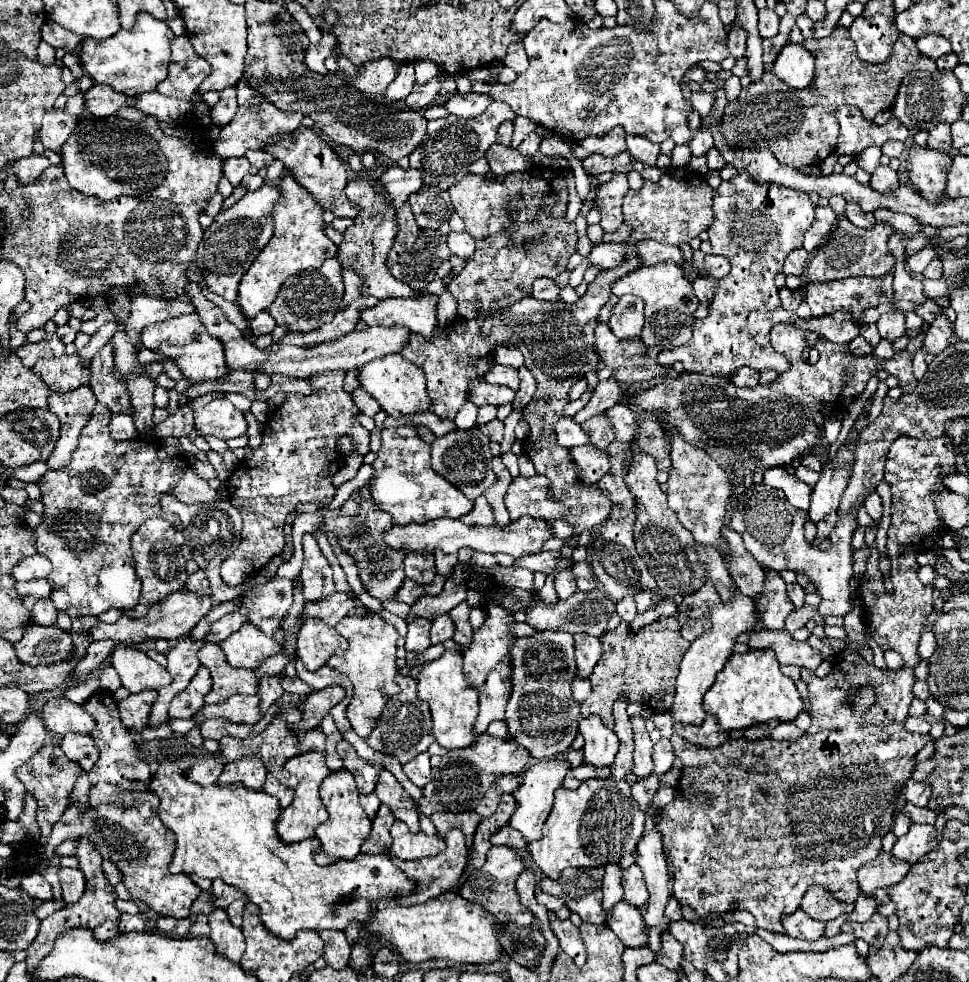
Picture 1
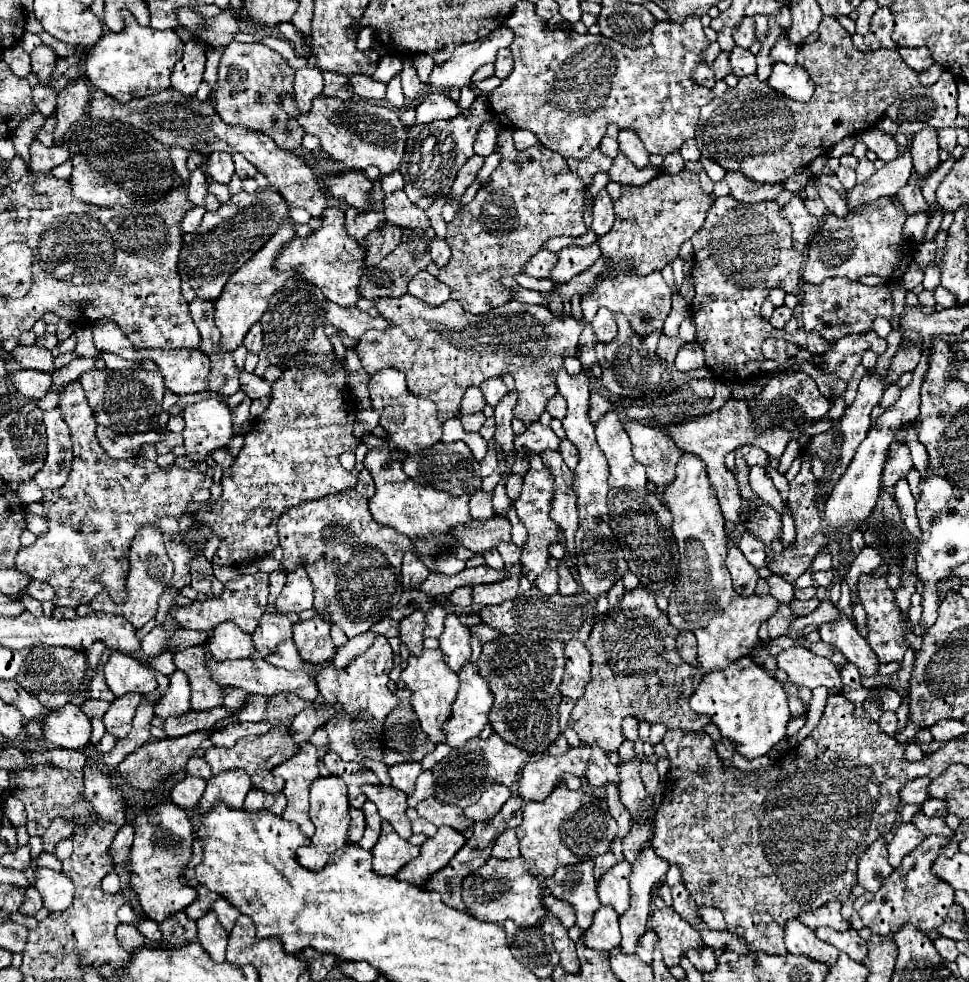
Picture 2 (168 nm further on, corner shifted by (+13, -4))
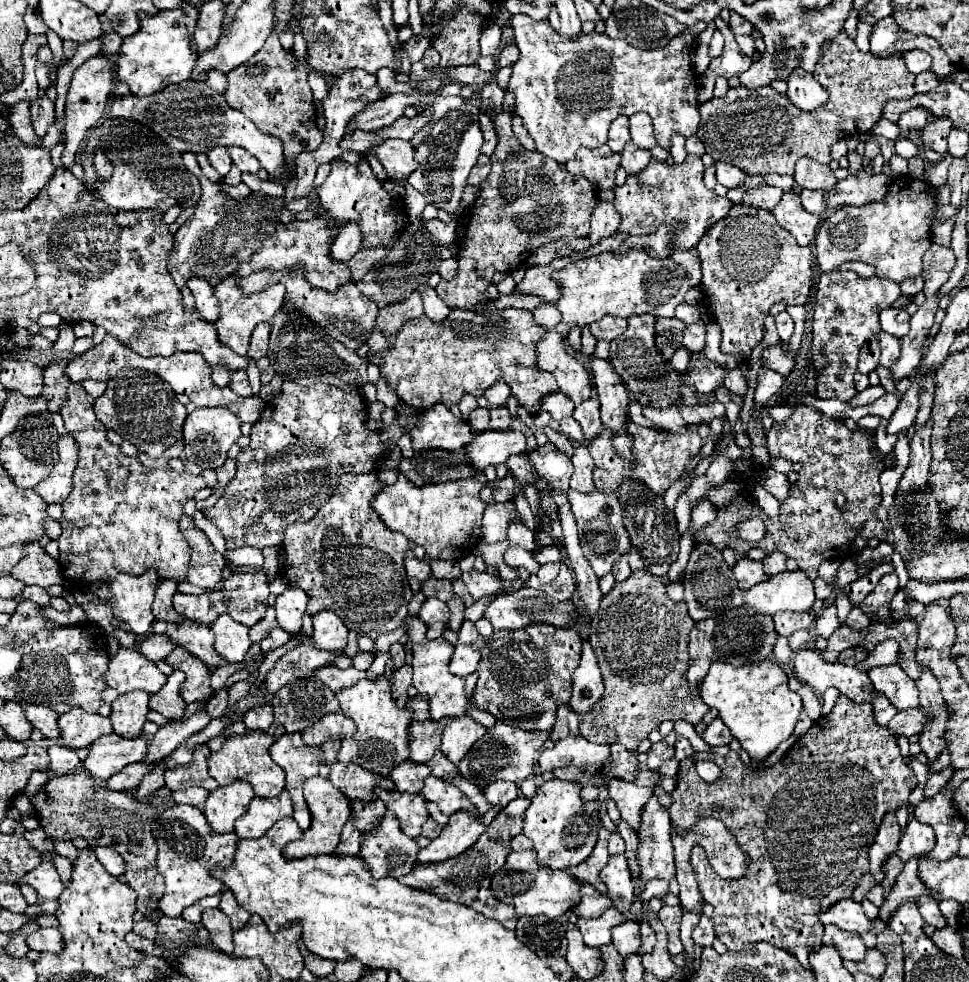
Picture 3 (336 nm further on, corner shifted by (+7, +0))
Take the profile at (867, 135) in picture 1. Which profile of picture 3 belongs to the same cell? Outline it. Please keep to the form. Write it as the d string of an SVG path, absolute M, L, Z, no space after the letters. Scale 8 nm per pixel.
M911 109L907 113L903 113L897 121L897 125L901 129L923 129L927 123L931 123L935 117L931 117L931 113L923 113L923 109Z

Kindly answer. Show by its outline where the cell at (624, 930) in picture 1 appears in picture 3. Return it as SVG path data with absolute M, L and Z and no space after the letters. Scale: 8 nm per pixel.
M609 907L601 917L597 919L581 919L579 917L579 931L583 935L583 941L585 945L589 947L601 947L601 945L609 945L611 943L611 929L615 925L621 925L625 921L625 915L615 909L615 907Z

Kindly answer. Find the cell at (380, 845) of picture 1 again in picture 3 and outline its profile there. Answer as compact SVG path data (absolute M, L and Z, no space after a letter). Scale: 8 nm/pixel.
M373 799L369 803L351 801L351 807L353 807L353 813L355 813L355 827L363 833L373 831L379 825L381 817L387 813L383 801L379 801L379 799Z

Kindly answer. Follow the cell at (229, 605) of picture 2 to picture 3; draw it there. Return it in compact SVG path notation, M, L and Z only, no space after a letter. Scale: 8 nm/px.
M255 571L255 573L235 573L233 577L229 577L223 583L223 589L219 591L205 591L203 595L183 595L183 593L175 593L173 595L173 607L179 615L203 623L203 625L211 625L221 613L229 613L235 621L253 627L259 619L263 619L265 611L267 611L267 597L269 597L269 581L265 571Z

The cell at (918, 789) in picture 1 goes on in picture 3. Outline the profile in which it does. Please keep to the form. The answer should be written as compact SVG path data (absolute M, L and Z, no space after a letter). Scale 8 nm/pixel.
M941 769L937 773L931 773L929 779L927 779L927 783L925 783L925 791L923 791L925 797L937 795L941 791L941 787L951 779L951 775L953 775L953 769Z

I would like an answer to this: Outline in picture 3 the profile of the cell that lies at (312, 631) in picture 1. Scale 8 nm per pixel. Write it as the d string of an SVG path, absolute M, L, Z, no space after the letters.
M319 611L311 619L313 619L313 633L311 633L313 643L319 649L335 651L341 655L347 645L347 627L343 625L343 621L339 621L339 617L331 611Z

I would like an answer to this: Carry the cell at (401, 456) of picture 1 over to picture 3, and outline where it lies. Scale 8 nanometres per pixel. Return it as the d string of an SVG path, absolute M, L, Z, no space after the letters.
M401 471L393 485L385 485L371 501L371 507L391 531L403 533L409 541L421 545L431 559L449 559L461 561L479 543L481 537L481 519L485 503L479 497L479 491L487 485L483 473L467 481L447 481L441 485L413 485Z

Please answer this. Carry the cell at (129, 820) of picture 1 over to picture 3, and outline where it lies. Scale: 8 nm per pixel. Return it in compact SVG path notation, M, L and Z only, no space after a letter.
M175 805L161 813L159 827L153 829L153 837L159 847L157 871L165 879L165 893L157 905L163 915L179 917L185 907L223 889L223 883L211 877L211 869L223 869L231 865L231 857L239 841L235 833L215 833L205 821L201 809L191 805Z

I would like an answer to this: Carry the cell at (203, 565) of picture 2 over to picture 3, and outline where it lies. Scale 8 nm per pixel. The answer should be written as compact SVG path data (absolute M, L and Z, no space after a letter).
M183 515L179 527L192 549L187 581L205 591L213 591L225 567L223 555L215 551L205 533L194 525L192 517Z

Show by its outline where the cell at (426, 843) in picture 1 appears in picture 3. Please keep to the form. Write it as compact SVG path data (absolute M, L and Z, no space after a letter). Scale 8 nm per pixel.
M387 813L375 831L363 835L363 849L359 851L359 857L371 867L375 879L397 879L413 869L417 853L419 845L401 831L399 819L393 813Z

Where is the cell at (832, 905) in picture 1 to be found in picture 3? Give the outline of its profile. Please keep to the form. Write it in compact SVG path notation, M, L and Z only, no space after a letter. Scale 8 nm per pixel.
M843 899L831 905L827 911L819 913L819 919L823 925L837 925L845 931L855 931L859 935L867 933L871 929L871 921L865 917L861 903L855 903L853 899Z

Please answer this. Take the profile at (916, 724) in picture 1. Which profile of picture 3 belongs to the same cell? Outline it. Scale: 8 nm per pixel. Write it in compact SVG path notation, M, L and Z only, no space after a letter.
M803 649L803 651L797 651L797 653L795 653L793 671L795 671L795 677L797 677L799 681L803 681L805 685L809 685L815 693L817 693L817 691L823 693L827 687L835 687L835 689L839 689L845 697L849 697L849 699L855 701L855 703L865 703L865 701L873 703L875 719L877 719L879 725L887 725L887 723L897 715L895 705L891 705L891 703L887 701L887 697L883 697L883 693L875 693L875 691L873 691L873 685L871 685L871 681L869 681L869 677L867 677L865 671L857 671L855 667L843 665L843 663L839 663L839 661L829 663L829 661L825 661L823 657L819 657L817 651L811 651L811 649Z

